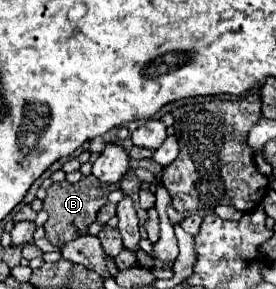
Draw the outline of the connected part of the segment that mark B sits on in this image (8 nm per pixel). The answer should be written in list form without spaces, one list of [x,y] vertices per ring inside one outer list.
[[[94,175],[82,177],[78,183],[68,183],[68,181],[60,181],[60,183],[52,183],[46,191],[44,197],[44,211],[48,213],[48,221],[44,223],[46,229],[46,239],[52,245],[62,247],[68,241],[78,239],[80,235],[88,233],[88,225],[96,221],[96,211],[106,205],[106,195],[114,189],[118,189],[120,183],[114,185],[106,185],[100,179],[96,179]]]

